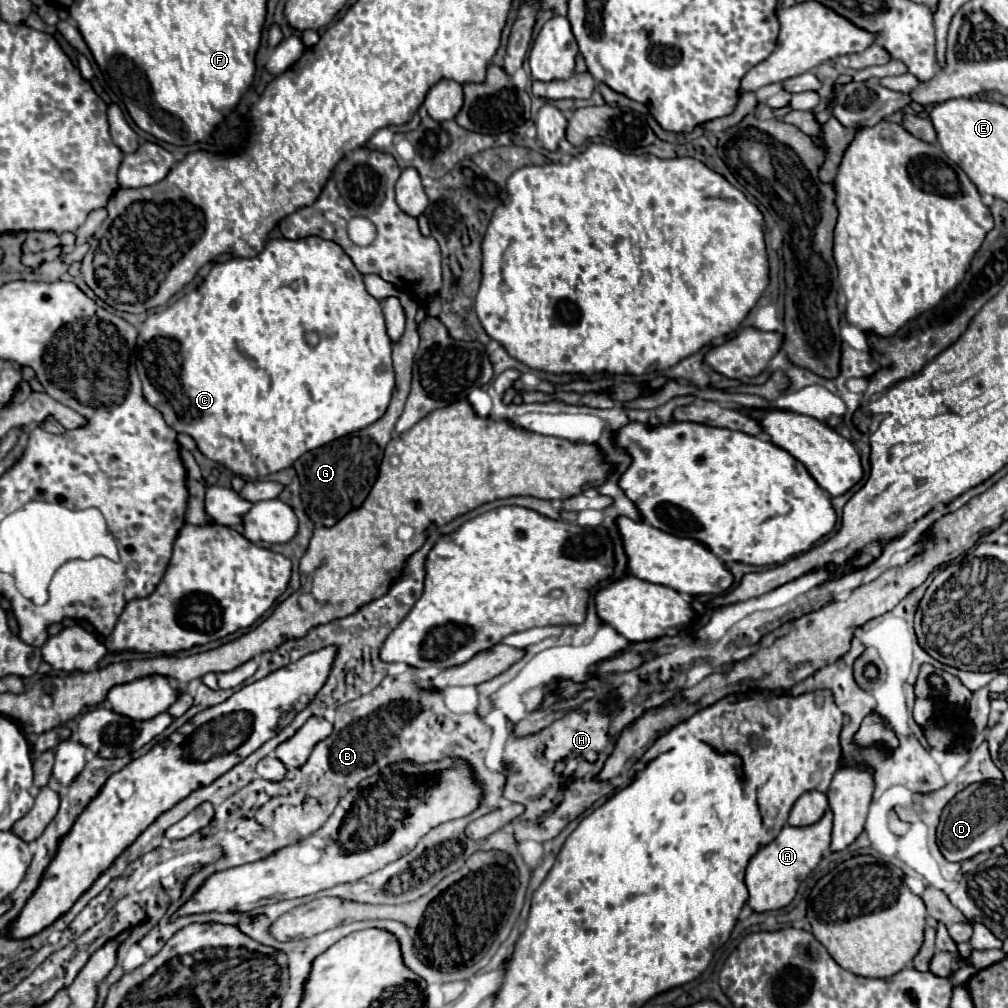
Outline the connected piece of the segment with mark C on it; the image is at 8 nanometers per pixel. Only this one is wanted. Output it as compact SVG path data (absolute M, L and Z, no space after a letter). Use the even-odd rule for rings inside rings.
M320 236L298 240L276 238L270 240L264 250L254 258L234 258L224 264L216 264L196 290L188 292L166 310L154 312L146 318L146 322L140 326L136 344L136 370L142 380L144 398L148 400L148 404L162 412L166 424L176 432L192 436L198 450L206 458L226 466L246 480L264 478L268 474L284 470L292 466L302 454L316 450L336 438L342 438L344 434L352 434L356 430L362 430L364 426L370 426L384 416L396 386L392 366L392 340L386 332L382 304L368 294L362 282L362 274L356 270L348 254L344 254L344 250L336 242L324 240Z

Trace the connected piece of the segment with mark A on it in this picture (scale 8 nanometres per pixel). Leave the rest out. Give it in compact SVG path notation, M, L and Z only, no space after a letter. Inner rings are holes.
M826 810L826 814L810 826L784 826L782 832L764 848L758 850L758 854L750 860L746 868L746 886L750 892L748 904L756 912L768 912L784 908L792 902L800 880L804 880L820 862L822 854L830 848L832 836L832 812Z

